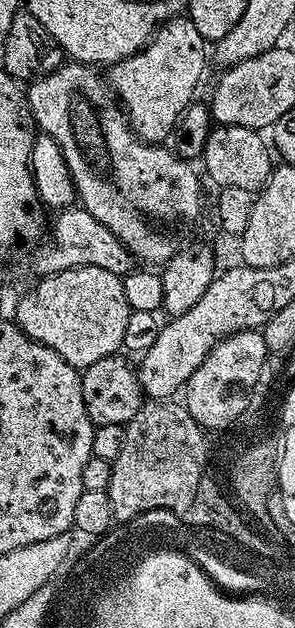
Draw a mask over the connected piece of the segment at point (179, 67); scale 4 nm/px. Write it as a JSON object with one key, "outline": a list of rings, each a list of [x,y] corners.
{"outline":[[[189,17],[168,19],[136,55],[110,64],[109,86],[115,92],[131,130],[144,143],[162,144],[174,132],[183,112],[196,98],[195,90],[209,63],[208,40],[197,33]]]}

